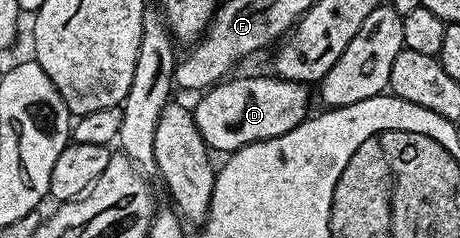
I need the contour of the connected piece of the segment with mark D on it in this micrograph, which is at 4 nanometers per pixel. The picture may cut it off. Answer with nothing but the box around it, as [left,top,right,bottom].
[192,76,314,154]

